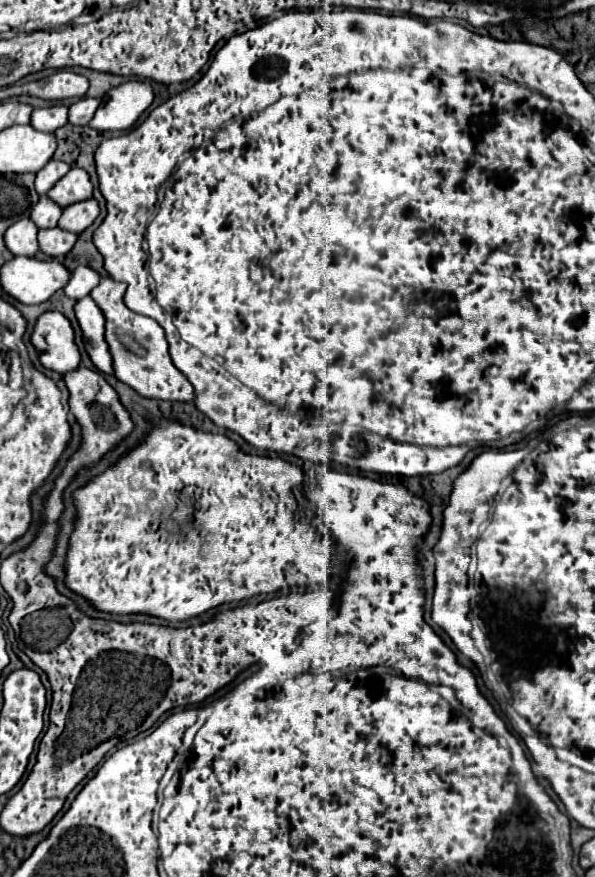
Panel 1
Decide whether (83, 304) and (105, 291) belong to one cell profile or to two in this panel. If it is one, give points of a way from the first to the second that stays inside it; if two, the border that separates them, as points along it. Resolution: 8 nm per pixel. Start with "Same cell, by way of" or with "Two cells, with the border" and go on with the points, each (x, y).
Two cells, with the border (90, 296), (95, 300), (95, 303), (97, 303), (98, 308), (101, 308), (103, 315), (105, 315), (105, 339), (107, 340), (113, 358), (114, 375)

